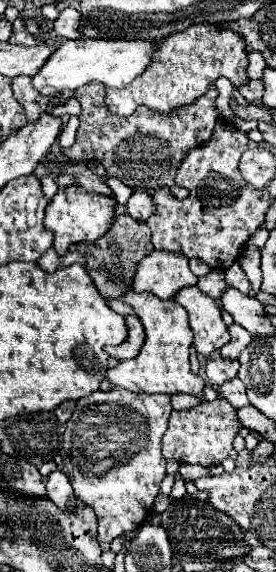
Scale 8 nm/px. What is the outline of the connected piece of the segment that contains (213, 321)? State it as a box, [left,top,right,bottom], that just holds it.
[173,287,231,357]

